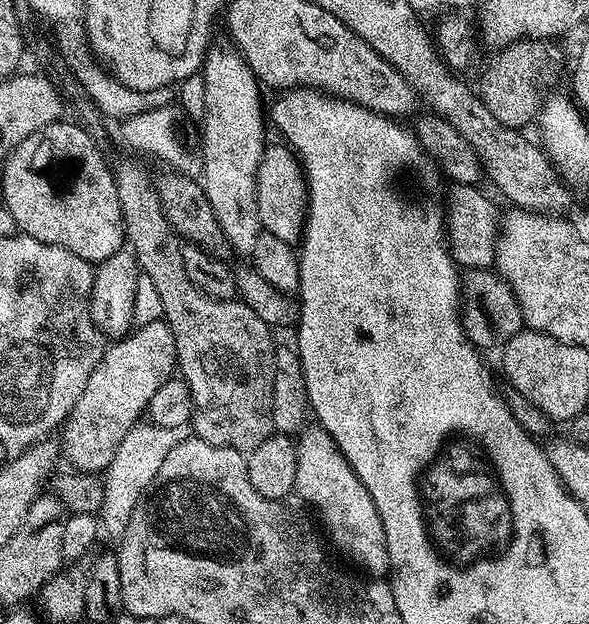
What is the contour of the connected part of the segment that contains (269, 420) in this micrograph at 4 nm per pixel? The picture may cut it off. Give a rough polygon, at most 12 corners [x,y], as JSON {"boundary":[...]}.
{"boundary":[[114,162],[126,244],[153,279],[205,443],[276,432],[272,326],[189,279],[153,173]]}

